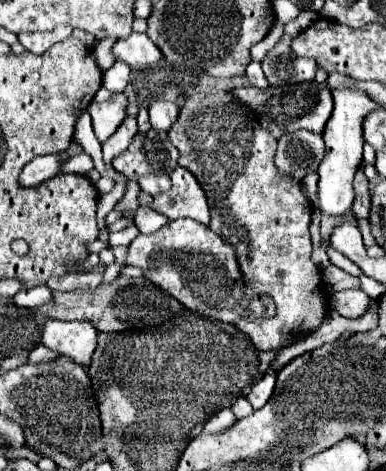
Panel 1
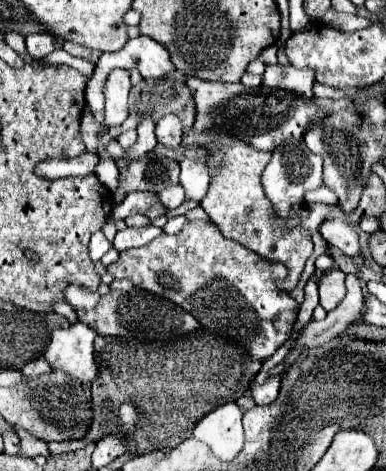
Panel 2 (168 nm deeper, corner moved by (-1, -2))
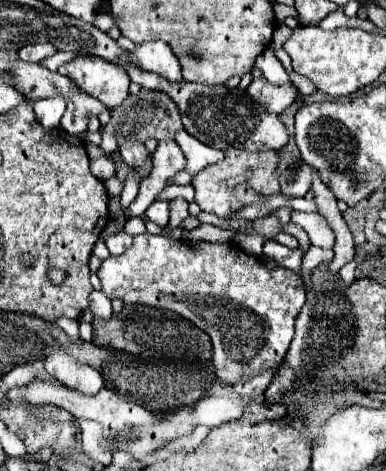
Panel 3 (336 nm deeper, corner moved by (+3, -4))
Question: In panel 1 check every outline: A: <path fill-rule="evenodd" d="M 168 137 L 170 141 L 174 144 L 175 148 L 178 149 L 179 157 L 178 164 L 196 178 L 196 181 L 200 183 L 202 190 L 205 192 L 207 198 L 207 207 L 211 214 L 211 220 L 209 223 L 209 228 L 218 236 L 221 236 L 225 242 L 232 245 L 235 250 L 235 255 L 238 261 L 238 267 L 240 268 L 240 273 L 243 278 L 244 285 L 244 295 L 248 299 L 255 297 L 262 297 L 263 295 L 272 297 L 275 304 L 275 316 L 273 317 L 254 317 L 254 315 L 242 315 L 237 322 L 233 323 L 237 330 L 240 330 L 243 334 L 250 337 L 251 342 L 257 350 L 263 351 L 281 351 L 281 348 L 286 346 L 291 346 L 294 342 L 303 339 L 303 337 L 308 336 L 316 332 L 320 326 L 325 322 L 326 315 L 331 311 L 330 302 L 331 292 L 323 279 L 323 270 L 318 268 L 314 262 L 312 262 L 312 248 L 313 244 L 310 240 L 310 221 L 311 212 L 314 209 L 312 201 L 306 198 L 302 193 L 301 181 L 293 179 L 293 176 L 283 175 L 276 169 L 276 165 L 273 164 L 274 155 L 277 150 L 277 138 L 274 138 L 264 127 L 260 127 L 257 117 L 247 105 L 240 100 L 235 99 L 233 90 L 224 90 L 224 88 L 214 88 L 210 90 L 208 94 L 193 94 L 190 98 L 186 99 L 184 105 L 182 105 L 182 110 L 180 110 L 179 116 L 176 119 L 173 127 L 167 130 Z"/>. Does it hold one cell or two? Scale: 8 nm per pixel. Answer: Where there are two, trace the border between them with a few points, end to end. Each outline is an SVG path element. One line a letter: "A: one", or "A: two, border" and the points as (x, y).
A: one

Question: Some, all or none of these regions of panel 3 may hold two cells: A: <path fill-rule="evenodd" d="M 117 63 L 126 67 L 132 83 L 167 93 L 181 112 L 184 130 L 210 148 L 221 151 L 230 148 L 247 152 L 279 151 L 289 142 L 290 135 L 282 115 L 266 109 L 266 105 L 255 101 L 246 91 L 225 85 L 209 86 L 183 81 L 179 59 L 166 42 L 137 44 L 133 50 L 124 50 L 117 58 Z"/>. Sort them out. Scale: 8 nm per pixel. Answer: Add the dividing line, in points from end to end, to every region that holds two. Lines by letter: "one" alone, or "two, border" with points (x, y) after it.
A: two, border (126, 67), (134, 66), (140, 70), (162, 75), (172, 81), (182, 81)

